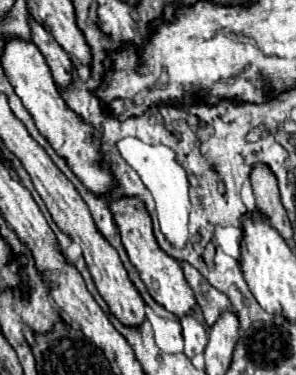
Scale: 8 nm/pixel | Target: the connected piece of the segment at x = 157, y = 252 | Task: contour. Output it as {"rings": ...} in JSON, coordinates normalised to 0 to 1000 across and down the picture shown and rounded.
{"rings":[[[412,528],[399,539],[372,539],[372,555],[392,576],[412,651],[439,683],[439,699],[459,709],[459,720],[466,720],[480,752],[493,757],[507,789],[534,811],[547,811],[568,832],[581,832],[595,848],[615,848],[628,837],[655,837],[662,795],[655,795],[642,757],[628,757],[615,709],[588,688],[574,688],[561,672],[547,672],[541,656],[527,651],[520,624],[514,624],[514,587],[507,587],[500,565],[486,560],[480,539],[466,528]]]}

